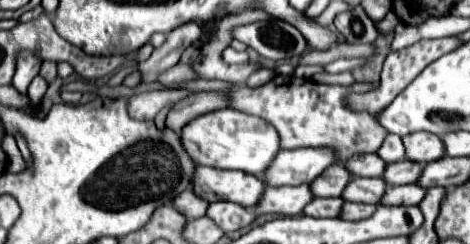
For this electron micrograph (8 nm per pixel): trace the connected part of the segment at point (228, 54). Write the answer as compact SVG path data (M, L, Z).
M230 46L222 52L222 60L226 62L226 64L240 64L240 62L248 62L248 54L246 52L236 52L236 50L232 50Z

